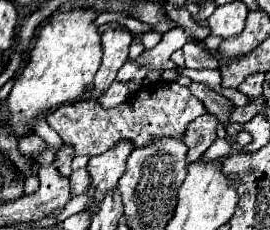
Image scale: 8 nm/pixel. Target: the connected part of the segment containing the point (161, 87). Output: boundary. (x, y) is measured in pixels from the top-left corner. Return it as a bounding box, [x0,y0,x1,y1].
[47,81,205,155]

